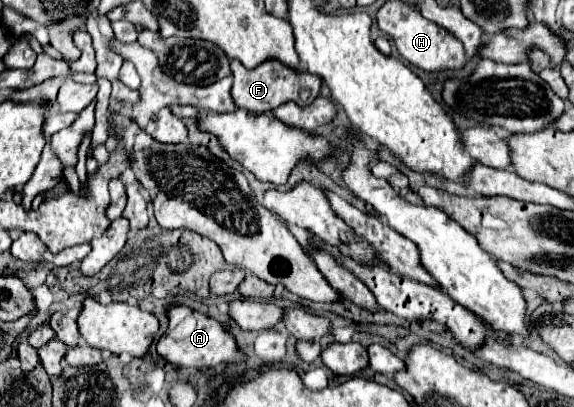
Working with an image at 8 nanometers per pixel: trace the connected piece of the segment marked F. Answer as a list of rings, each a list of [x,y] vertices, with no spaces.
[[[232,59],[230,69],[232,69],[232,77],[234,77],[232,99],[240,109],[246,109],[246,111],[264,113],[264,111],[276,109],[278,105],[282,105],[286,101],[294,101],[300,107],[306,107],[320,93],[320,83],[322,83],[320,77],[310,75],[308,71],[296,71],[278,59],[268,59],[254,69],[246,69],[242,63],[236,63],[236,59]]]

